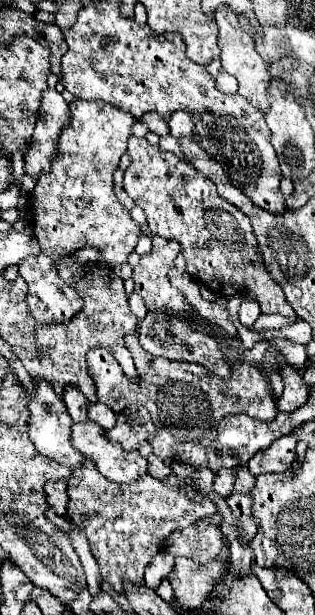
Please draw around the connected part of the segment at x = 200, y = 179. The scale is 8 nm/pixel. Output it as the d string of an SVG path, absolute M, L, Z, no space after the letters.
M129 137L129 149L127 155L131 157L131 165L125 171L125 191L127 195L139 205L145 215L147 215L147 225L151 233L157 233L165 239L177 239L183 247L185 263L187 263L187 273L201 281L205 287L209 287L213 293L231 297L237 295L239 291L249 291L257 297L261 305L261 313L279 313L283 317L295 317L295 311L291 305L287 305L287 299L283 297L283 291L271 275L267 273L263 261L259 259L259 249L257 249L257 239L251 229L251 221L247 221L247 215L237 211L233 205L223 201L217 193L216 186L207 177L185 161L181 161L172 152L164 152L159 147L153 147L147 143L143 137Z

